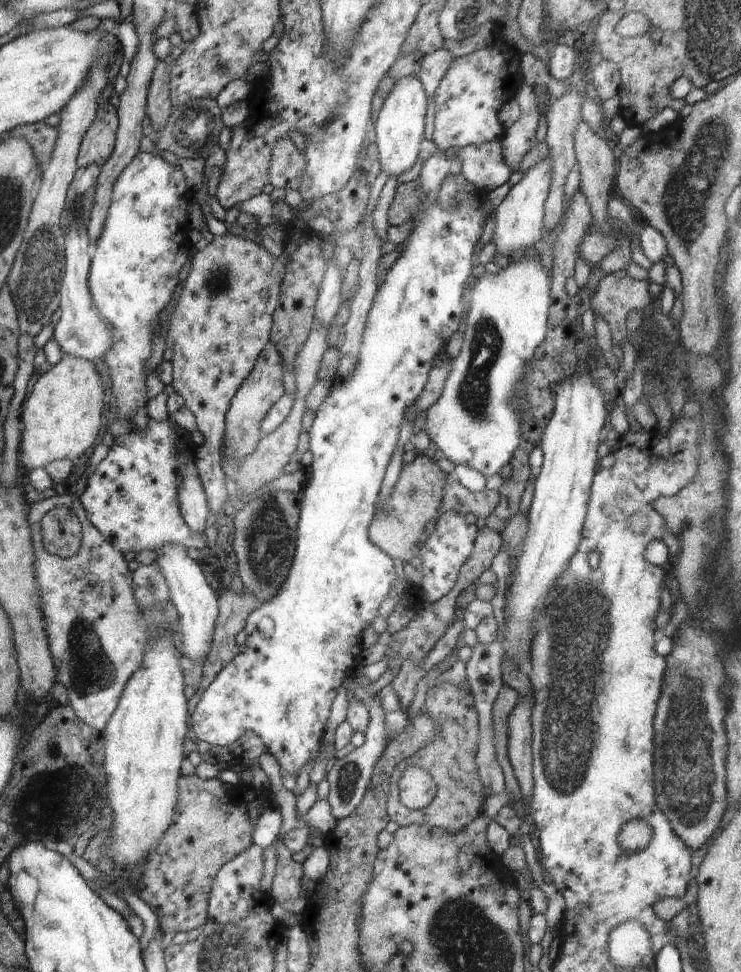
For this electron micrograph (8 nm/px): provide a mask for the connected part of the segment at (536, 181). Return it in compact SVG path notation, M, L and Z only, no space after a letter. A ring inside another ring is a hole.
M546 156L540 162L536 162L523 173L521 180L510 187L507 196L494 210L492 242L496 244L496 250L500 254L513 258L526 253L530 247L542 238L542 231L545 228L543 221L545 202L552 180L552 160L550 160L550 156Z

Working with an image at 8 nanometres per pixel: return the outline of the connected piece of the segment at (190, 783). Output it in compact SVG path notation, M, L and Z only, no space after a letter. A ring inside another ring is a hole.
M180 775L178 779L178 802L174 808L172 824L166 830L164 838L156 846L146 860L142 860L136 866L120 867L110 858L110 831L107 829L102 834L97 834L86 846L83 858L88 860L106 878L120 882L127 881L130 889L148 903L148 906L157 913L157 922L161 934L166 932L187 932L193 928L200 929L206 922L208 910L208 894L212 888L217 872L223 864L244 852L252 845L252 832L257 820L262 814L262 808L270 805L266 791L258 791L256 787L240 782L237 785L223 783L218 777L213 779L201 779L197 775Z

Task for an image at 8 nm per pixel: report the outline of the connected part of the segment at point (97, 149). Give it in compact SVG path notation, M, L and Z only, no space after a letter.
M107 99L98 103L96 116L84 134L77 156L77 166L96 164L101 167L116 150L120 118L117 109Z

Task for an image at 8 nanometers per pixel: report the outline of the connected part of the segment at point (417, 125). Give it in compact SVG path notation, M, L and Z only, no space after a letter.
M402 77L395 82L392 92L379 110L376 122L372 125L376 132L377 160L379 171L397 178L406 170L410 170L420 152L420 143L424 139L424 126L427 114L427 98L423 84L417 77Z

